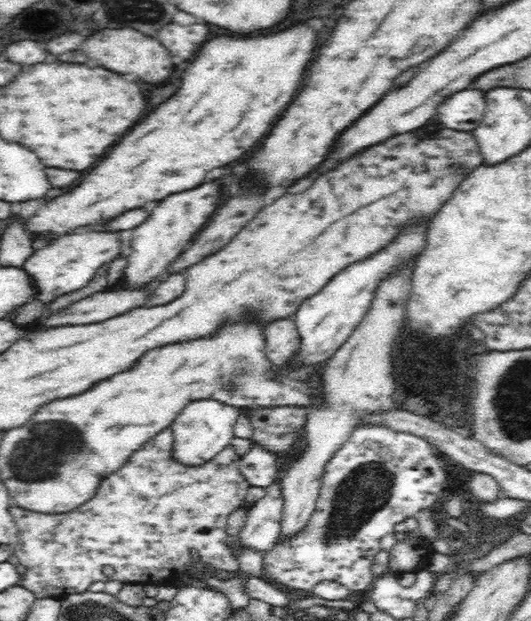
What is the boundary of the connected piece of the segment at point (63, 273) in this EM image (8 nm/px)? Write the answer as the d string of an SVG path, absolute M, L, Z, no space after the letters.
M93 231L93 233L73 233L73 235L55 237L53 243L49 241L42 247L43 249L38 248L35 253L32 253L22 267L33 277L39 291L39 301L49 303L63 293L71 293L85 287L99 268L115 261L121 255L123 239L121 233Z

